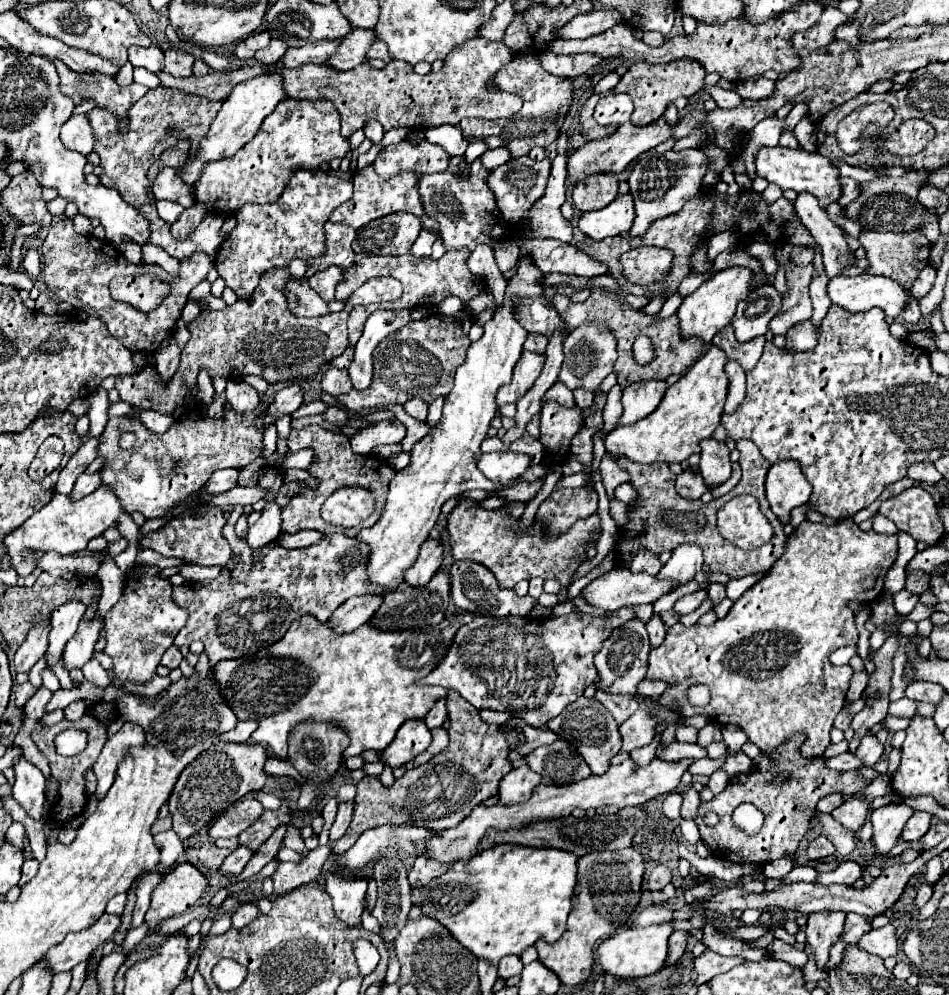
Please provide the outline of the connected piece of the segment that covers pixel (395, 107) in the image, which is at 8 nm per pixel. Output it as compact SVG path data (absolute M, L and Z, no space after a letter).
M473 38L473 40L467 40L465 44L457 46L453 52L449 52L449 56L445 58L443 68L439 72L429 72L425 76L415 74L413 66L409 62L403 62L403 60L391 60L383 70L377 70L369 62L363 62L349 72L337 72L337 70L327 68L325 64L319 64L319 66L305 64L305 66L295 68L295 70L277 68L277 72L283 78L283 92L287 98L333 102L341 114L341 136L349 138L355 130L365 126L365 120L371 120L371 118L379 120L385 130L399 128L399 126L403 126L403 128L421 128L421 126L429 128L429 126L441 126L441 124L457 126L463 118L469 118L469 116L475 116L475 118L495 118L495 116L511 118L523 106L521 96L487 88L489 76L493 76L493 72L497 72L501 66L509 64L509 60L511 60L511 56L509 56L509 48L505 48L505 44L491 42L485 38Z

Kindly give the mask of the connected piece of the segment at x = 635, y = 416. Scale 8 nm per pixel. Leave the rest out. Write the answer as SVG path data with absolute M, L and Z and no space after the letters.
M649 380L649 382L635 382L623 390L623 416L621 424L633 424L645 416L649 416L667 392L667 382Z

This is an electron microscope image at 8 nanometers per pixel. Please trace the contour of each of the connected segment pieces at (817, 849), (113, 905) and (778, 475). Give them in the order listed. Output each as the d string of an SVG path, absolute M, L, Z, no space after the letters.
M819 836L817 840L813 840L809 844L809 848L807 848L807 856L811 860L821 860L825 856L831 856L833 852L835 852L835 848L833 848L833 844L825 836Z
M120 893L107 902L107 912L109 914L121 916L126 904L126 893Z
M793 460L777 462L769 468L767 480L767 500L775 516L781 520L781 524L789 524L791 510L809 502L811 496L811 484L803 476L801 468L793 464Z

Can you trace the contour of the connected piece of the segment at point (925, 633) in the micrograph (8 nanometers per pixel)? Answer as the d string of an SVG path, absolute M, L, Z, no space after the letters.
M927 618L927 620L921 620L921 622L917 622L917 632L915 632L915 636L911 638L911 644L917 648L917 644L915 644L915 638L929 638L931 630L933 630L933 624L931 624L931 620L929 620L929 618Z

